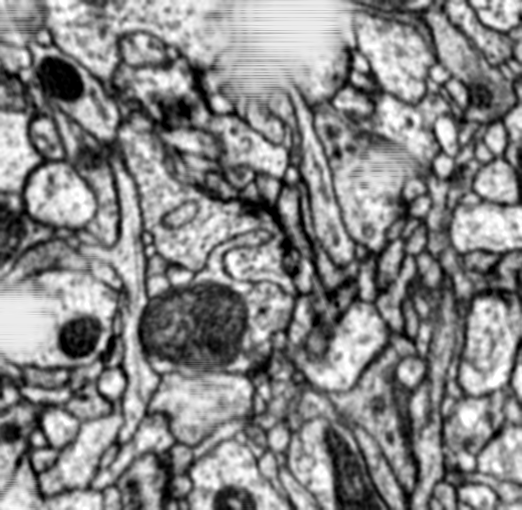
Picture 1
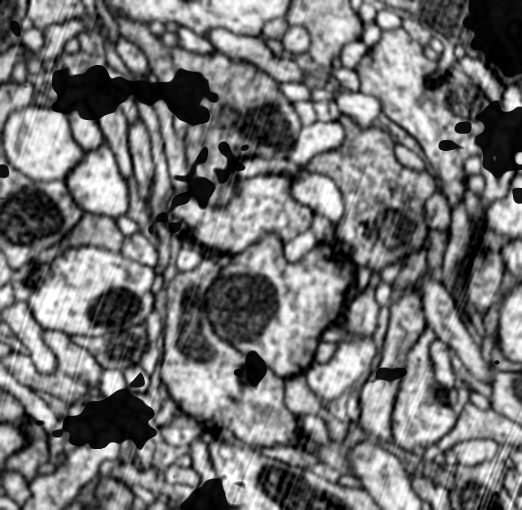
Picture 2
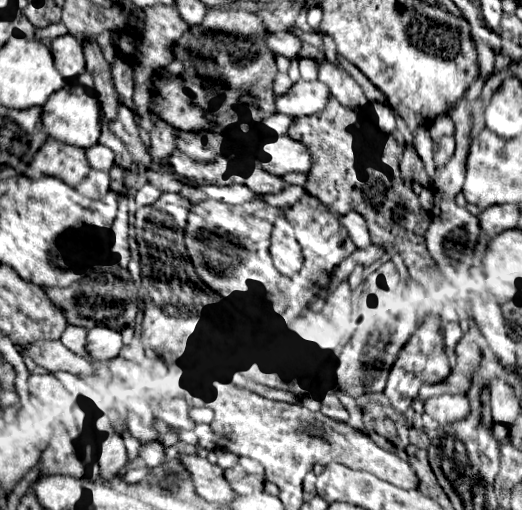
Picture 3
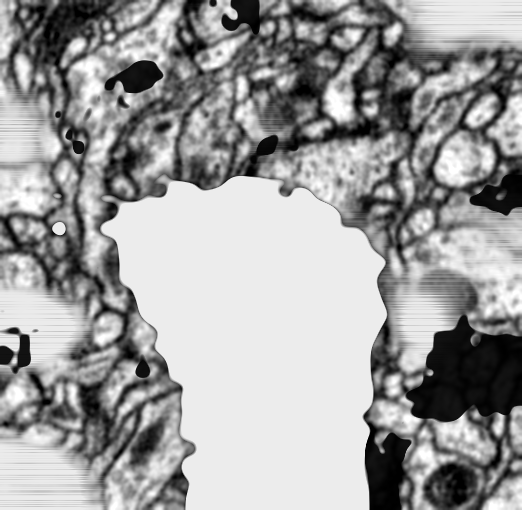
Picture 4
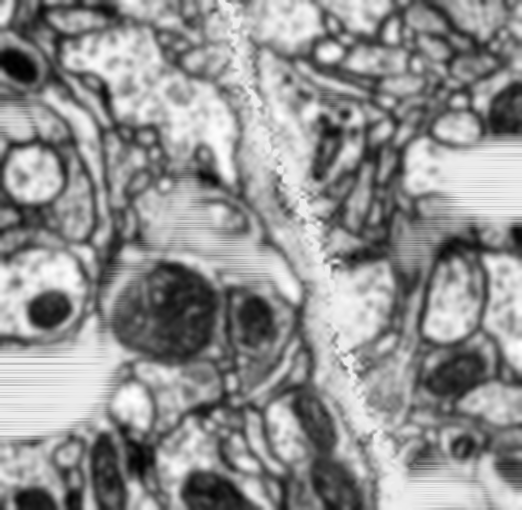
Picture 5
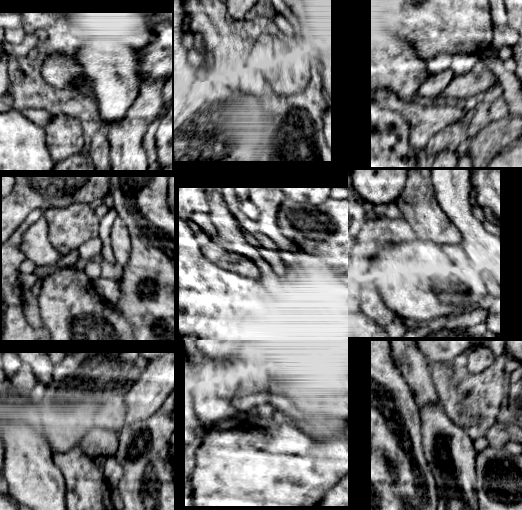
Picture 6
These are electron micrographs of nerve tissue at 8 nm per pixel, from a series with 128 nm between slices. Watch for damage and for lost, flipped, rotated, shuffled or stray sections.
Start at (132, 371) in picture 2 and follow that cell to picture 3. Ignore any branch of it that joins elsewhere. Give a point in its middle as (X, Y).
(104, 343)

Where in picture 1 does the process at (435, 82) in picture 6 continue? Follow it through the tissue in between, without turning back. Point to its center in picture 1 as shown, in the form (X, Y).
(359, 103)

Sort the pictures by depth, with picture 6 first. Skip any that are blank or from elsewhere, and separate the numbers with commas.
6, 5, 1, 4, 2, 3

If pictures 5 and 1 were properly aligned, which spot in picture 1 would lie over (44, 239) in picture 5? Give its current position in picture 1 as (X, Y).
(64, 260)

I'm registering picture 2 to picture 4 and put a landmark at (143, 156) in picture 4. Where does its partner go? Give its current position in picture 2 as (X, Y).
(413, 173)

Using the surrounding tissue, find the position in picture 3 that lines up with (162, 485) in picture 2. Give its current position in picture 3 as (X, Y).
(153, 422)

